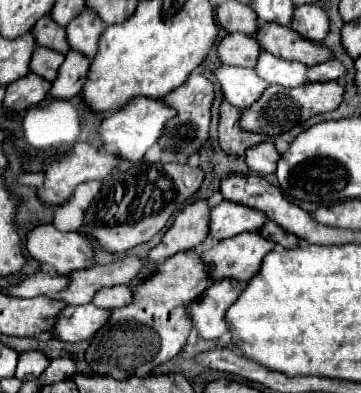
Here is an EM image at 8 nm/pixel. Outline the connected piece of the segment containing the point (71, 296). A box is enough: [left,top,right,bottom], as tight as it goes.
[59,255,145,305]

